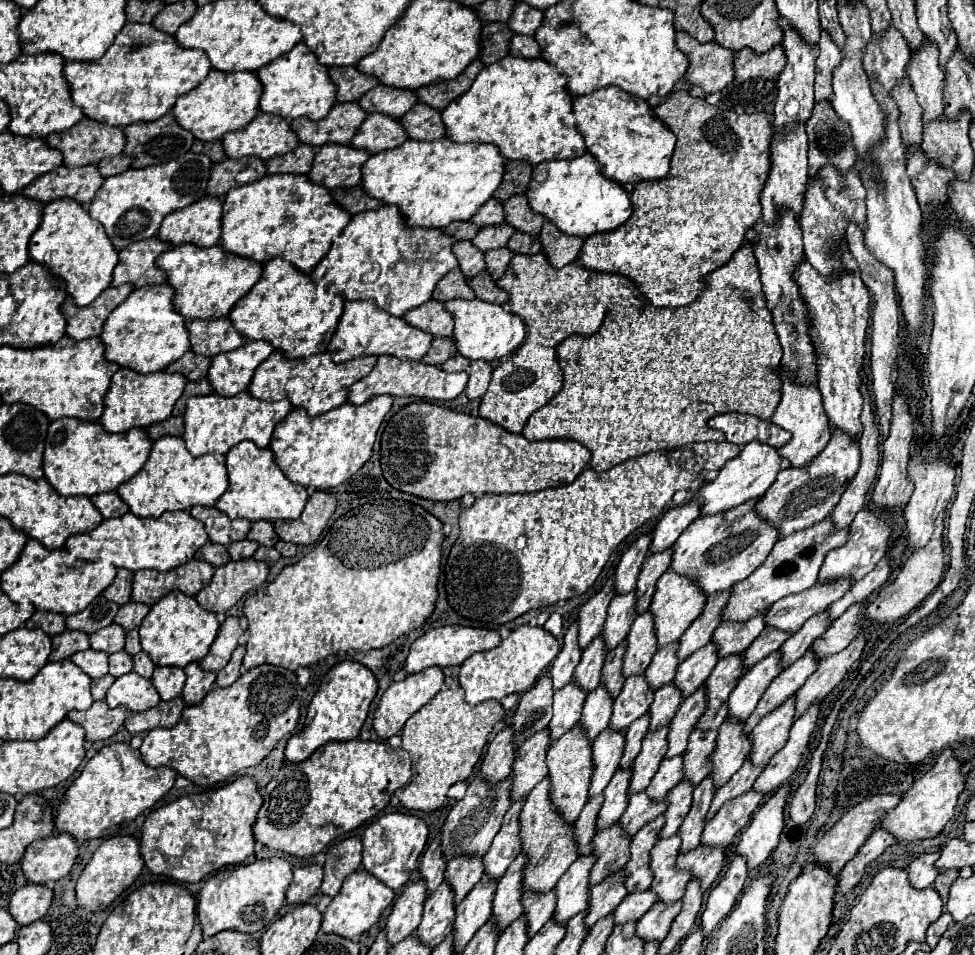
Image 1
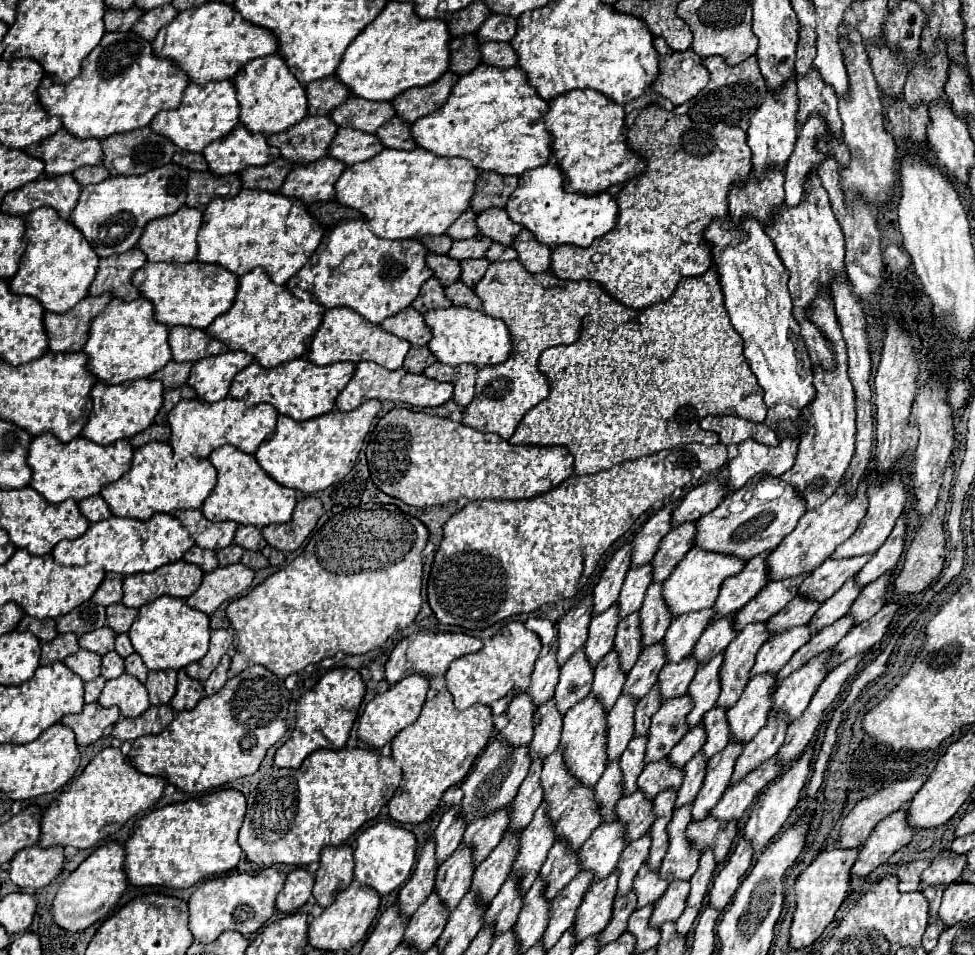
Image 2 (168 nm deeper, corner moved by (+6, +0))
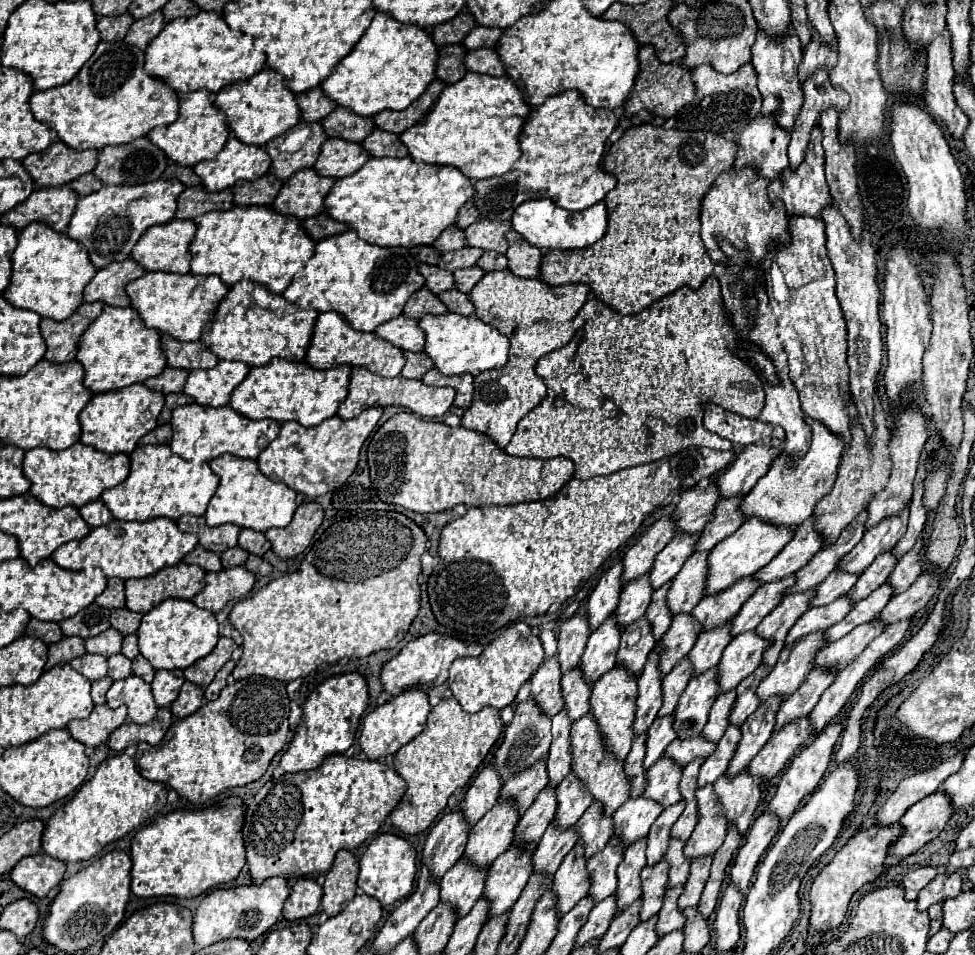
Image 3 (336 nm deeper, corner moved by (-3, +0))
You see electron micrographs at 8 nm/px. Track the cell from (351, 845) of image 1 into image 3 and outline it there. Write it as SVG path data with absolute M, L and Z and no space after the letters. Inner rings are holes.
M340 850L324 882L322 910L328 916L338 914L342 906L356 896L356 880L358 880L358 858L348 850Z

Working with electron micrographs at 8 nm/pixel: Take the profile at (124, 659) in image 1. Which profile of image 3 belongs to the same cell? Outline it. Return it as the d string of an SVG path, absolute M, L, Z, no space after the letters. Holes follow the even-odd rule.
M114 654L108 658L108 676L112 680L124 680L132 674L130 660L124 654Z

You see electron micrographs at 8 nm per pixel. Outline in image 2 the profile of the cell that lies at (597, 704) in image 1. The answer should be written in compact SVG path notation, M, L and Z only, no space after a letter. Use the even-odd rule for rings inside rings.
M611 650L595 668L595 680L593 680L593 688L591 692L601 700L601 704L605 706L605 710L609 710L615 700L621 694L621 688L625 684L627 674L621 670L619 664L619 656L615 650Z

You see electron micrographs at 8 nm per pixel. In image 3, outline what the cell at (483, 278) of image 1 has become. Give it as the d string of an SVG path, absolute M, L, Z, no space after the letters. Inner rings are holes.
M456 288L454 290L446 290L442 294L438 294L438 298L448 306L450 312L456 312L456 314L462 314L462 316L472 316L474 314L474 304L470 302L468 294L462 294L458 292Z

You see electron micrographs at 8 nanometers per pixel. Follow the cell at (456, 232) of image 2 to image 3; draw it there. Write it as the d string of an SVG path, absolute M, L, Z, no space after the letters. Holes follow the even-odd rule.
M452 224L452 226L448 226L448 228L440 234L440 238L438 238L432 246L434 246L436 250L440 250L440 252L462 248L462 246L466 246L464 230L462 230L462 228L458 228L456 224Z

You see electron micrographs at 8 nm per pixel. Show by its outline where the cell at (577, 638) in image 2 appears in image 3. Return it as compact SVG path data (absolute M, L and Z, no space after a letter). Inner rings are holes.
M622 564L612 566L598 582L594 592L588 598L586 604L586 616L588 616L588 626L590 632L594 632L616 608L618 596L622 592L620 584L620 574L622 574Z

